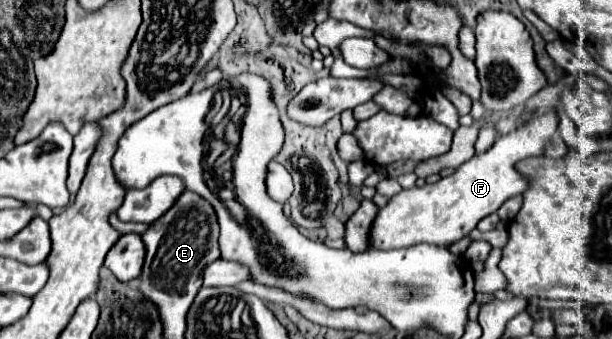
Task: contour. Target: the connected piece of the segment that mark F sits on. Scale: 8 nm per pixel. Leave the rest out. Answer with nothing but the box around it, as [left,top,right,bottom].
[371,110,559,250]

